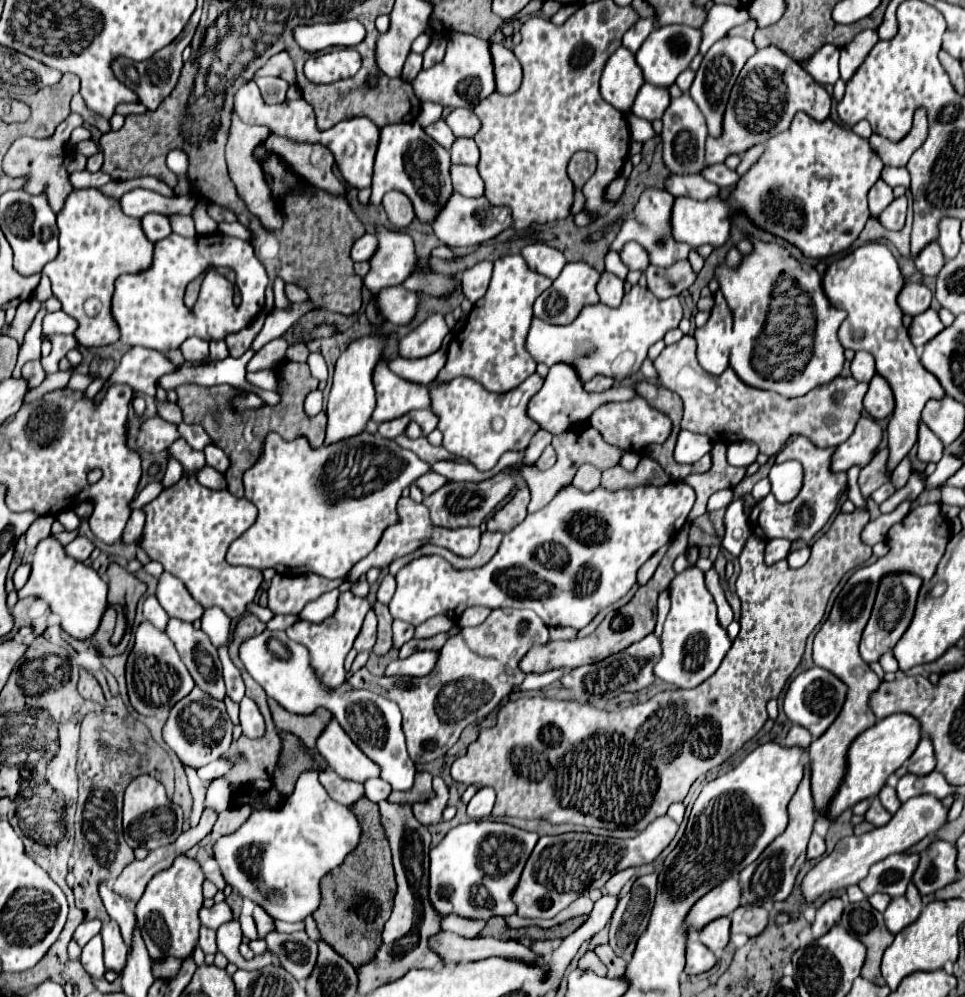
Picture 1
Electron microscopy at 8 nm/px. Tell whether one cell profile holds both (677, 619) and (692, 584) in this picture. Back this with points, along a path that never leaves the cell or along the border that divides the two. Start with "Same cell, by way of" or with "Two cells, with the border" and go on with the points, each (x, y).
Same cell, by way of (688, 602)

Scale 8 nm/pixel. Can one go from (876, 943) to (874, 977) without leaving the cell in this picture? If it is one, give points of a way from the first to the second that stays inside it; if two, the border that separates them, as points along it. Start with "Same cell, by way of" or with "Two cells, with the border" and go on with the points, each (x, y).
Same cell, by way of (873, 960)

